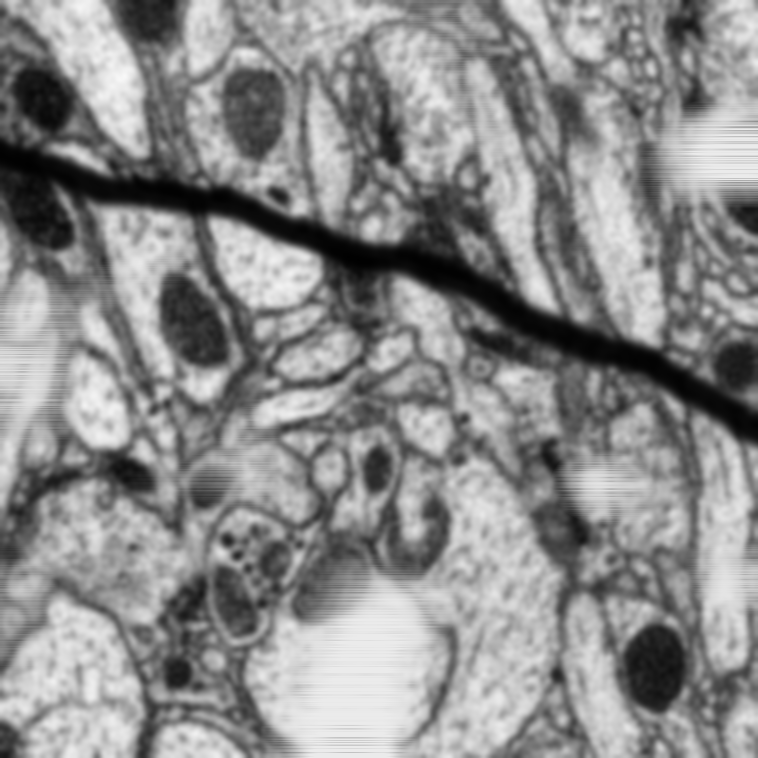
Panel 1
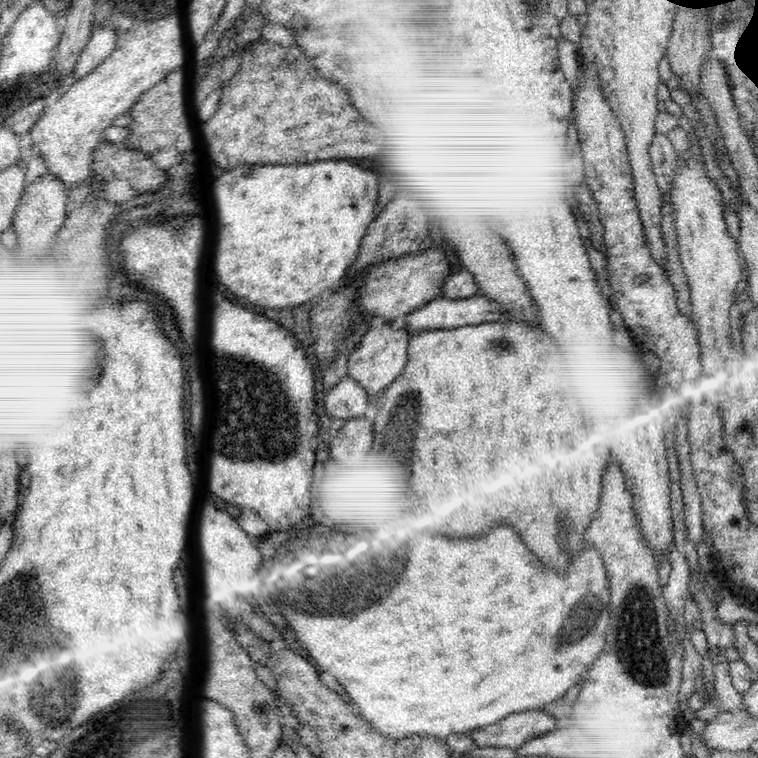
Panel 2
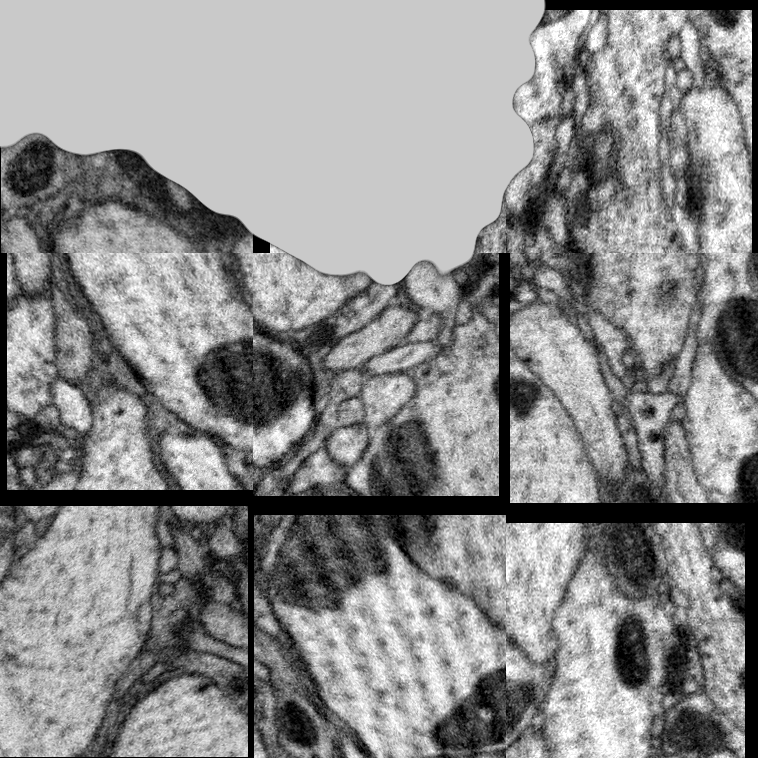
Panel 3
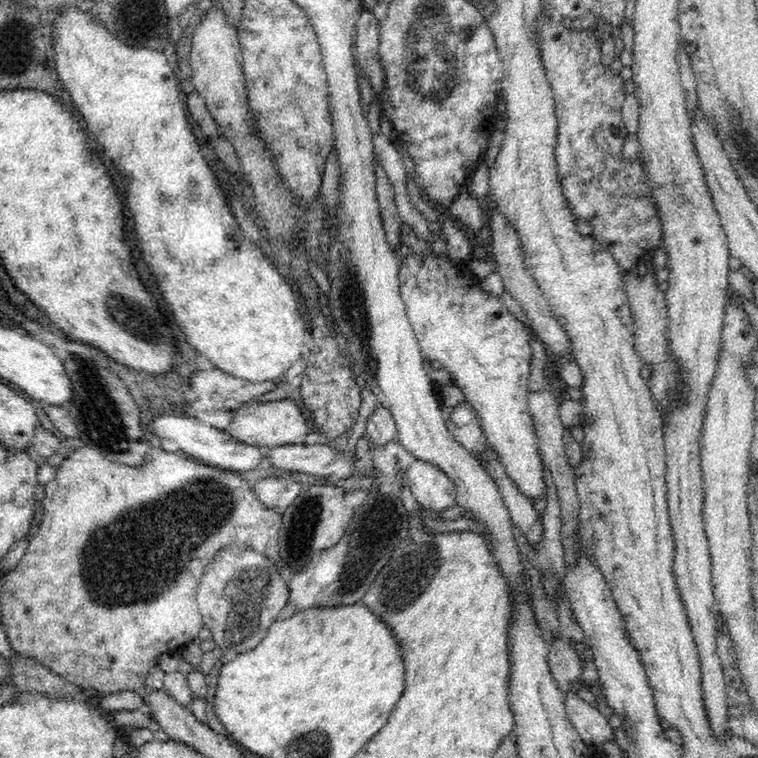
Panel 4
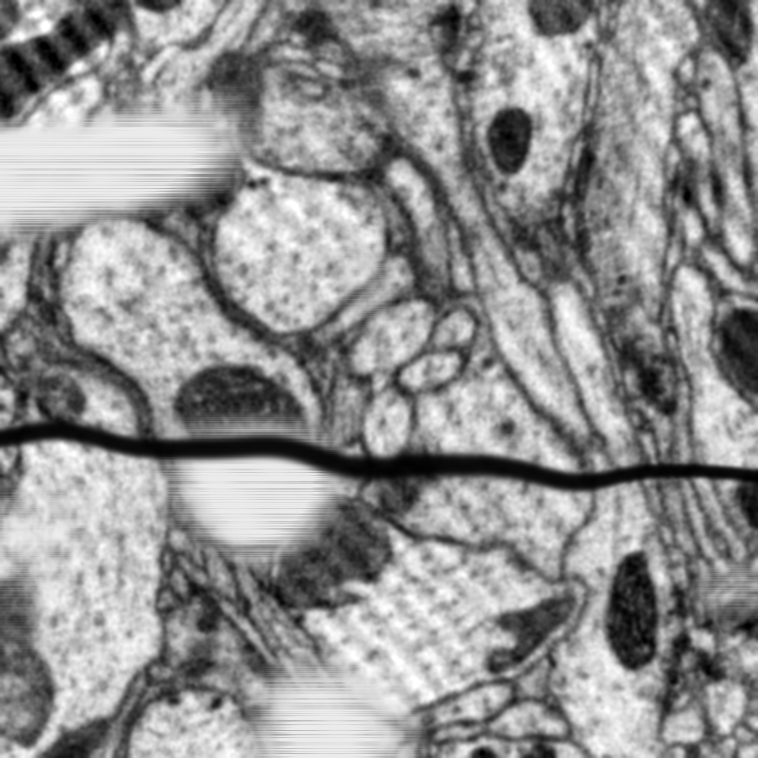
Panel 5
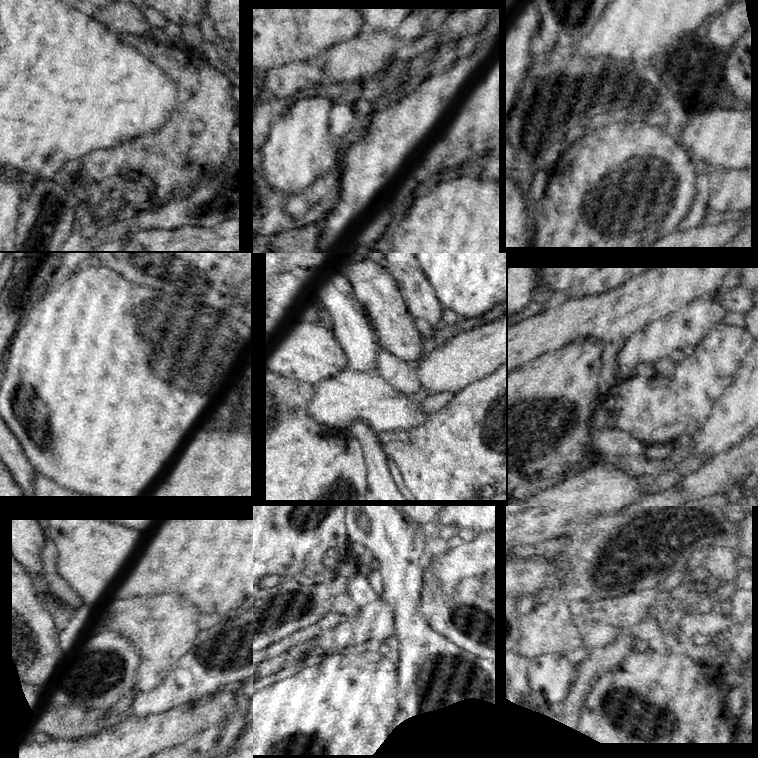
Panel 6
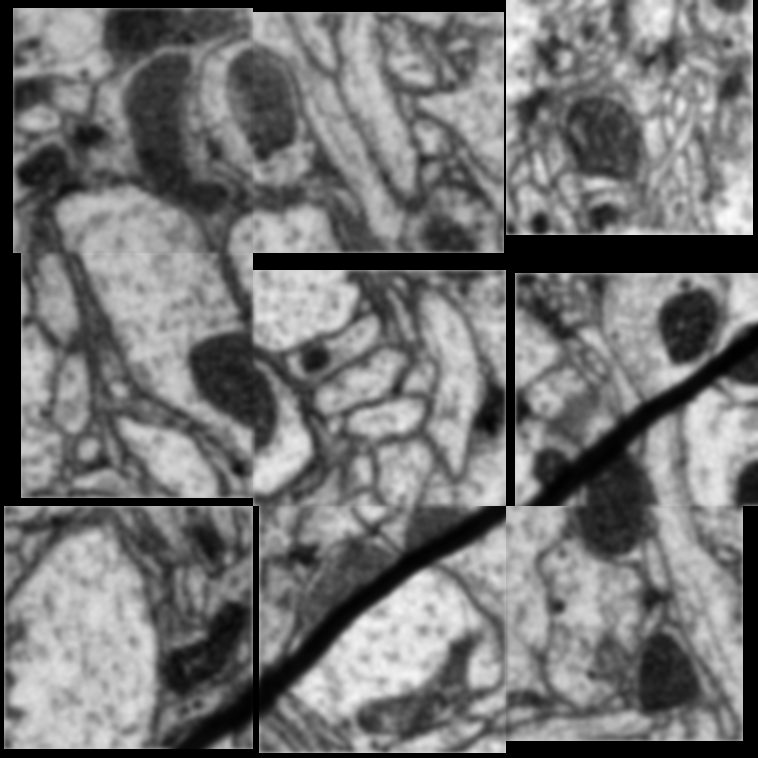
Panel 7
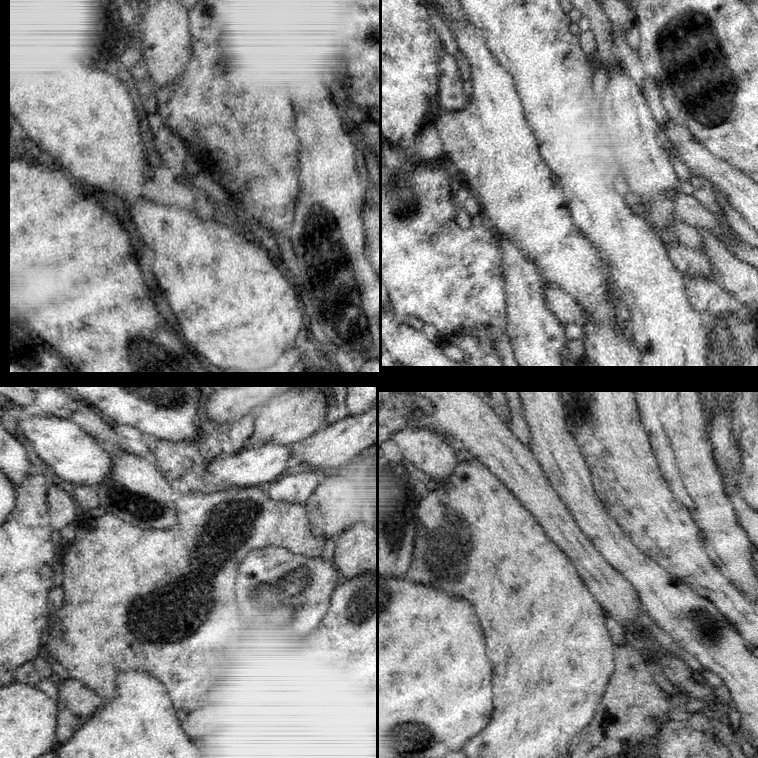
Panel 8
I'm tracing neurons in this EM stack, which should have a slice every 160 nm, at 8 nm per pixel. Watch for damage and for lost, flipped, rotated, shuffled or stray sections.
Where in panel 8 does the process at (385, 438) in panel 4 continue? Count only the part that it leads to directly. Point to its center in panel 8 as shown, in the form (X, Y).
(361, 395)

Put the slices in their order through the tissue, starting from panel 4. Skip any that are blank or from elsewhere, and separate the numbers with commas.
4, 8, 1, 6, 7, 3, 5, 2

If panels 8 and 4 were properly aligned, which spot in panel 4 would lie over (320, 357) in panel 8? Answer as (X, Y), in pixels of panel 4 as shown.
(330, 374)

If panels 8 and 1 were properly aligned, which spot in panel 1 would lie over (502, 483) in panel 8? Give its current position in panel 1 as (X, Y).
(494, 486)

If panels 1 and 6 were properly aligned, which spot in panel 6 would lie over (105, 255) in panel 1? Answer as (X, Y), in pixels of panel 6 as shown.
(421, 86)

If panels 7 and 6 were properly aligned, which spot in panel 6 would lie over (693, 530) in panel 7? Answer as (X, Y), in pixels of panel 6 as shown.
(237, 731)

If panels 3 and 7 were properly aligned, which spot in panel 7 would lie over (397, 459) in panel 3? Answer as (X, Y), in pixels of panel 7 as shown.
(435, 506)

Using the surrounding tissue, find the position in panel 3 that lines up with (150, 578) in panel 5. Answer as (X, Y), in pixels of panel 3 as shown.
(149, 589)

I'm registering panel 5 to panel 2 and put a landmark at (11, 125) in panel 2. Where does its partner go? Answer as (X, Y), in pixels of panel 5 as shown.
(29, 103)

